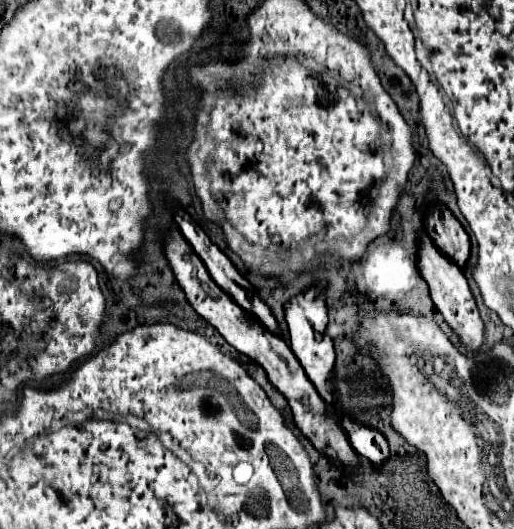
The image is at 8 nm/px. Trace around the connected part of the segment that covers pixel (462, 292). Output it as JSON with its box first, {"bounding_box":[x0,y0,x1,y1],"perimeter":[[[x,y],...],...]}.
{"bounding_box":[418,239,484,351],"perimeter":[[[422,239],[422,245],[418,249],[418,267],[422,277],[426,279],[428,287],[430,287],[430,295],[432,301],[438,309],[438,313],[444,317],[444,321],[450,325],[450,329],[458,335],[460,343],[470,349],[470,351],[478,351],[484,345],[484,321],[480,319],[474,295],[468,287],[468,281],[462,273],[462,269],[458,265],[454,265],[448,257],[444,257],[428,239]]]}

